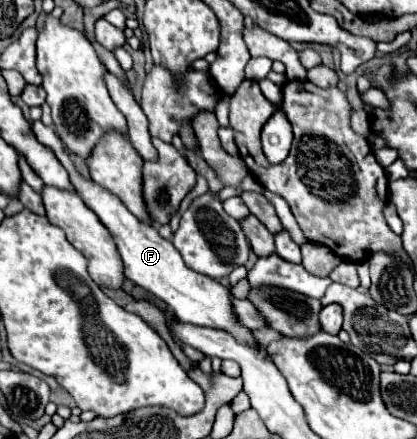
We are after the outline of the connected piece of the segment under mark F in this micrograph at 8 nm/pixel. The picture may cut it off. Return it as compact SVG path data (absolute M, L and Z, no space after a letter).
M35 121L33 123L33 133L39 139L39 143L49 145L53 149L57 159L69 171L71 183L77 189L77 193L81 195L81 199L87 203L87 207L91 207L97 213L101 223L111 231L117 247L119 247L119 255L121 255L121 259L125 263L127 279L131 279L135 285L149 291L153 297L161 299L177 315L179 321L193 323L193 325L199 325L199 327L223 329L229 335L233 335L235 339L239 339L239 343L249 345L249 347L257 347L257 349L267 353L267 349L255 339L253 331L249 327L241 325L241 321L239 321L239 317L237 317L237 313L233 309L233 303L231 303L231 289L229 287L221 285L219 281L215 281L215 279L211 279L207 275L191 271L183 263L183 257L179 255L175 245L169 239L163 239L153 225L141 223L131 211L127 211L127 207L123 207L123 203L119 199L115 199L115 195L111 195L103 187L95 185L93 181L85 181L77 173L77 169L75 169L73 161L69 159L69 155L65 153L63 143L57 137L57 133L53 131L53 127L47 127L41 121Z

